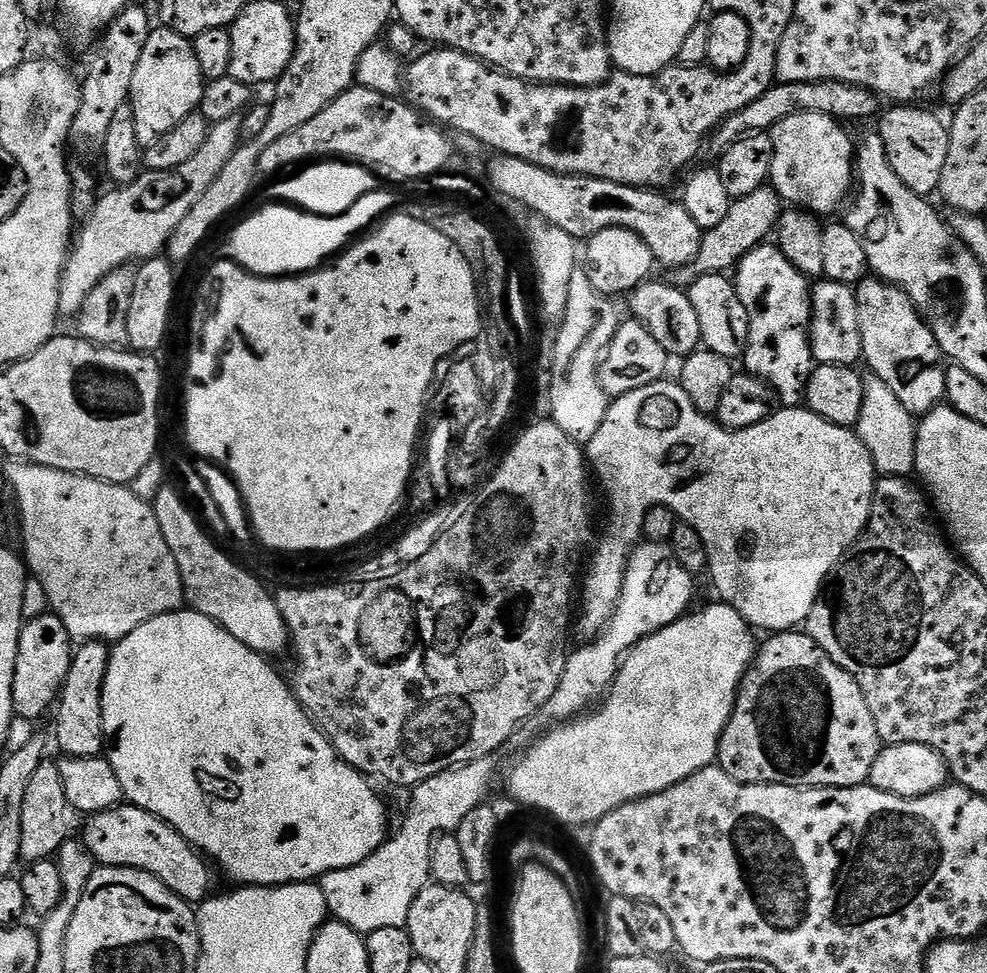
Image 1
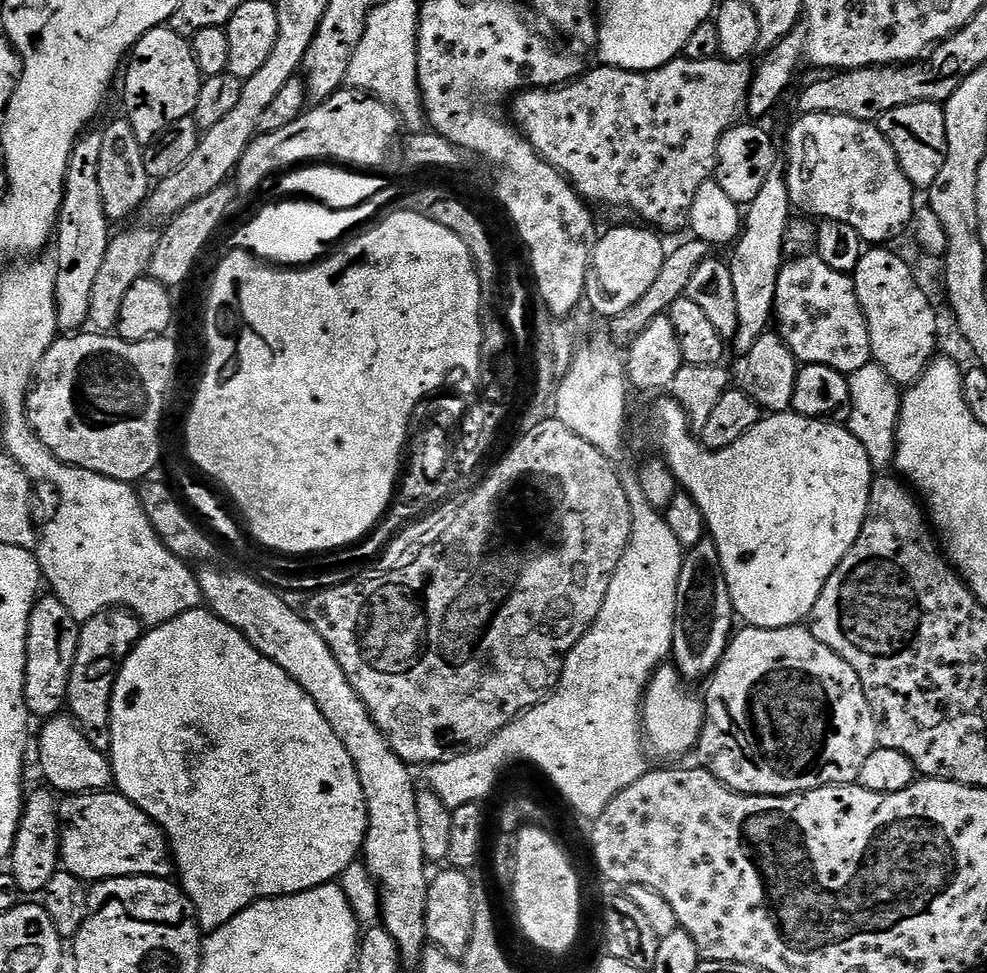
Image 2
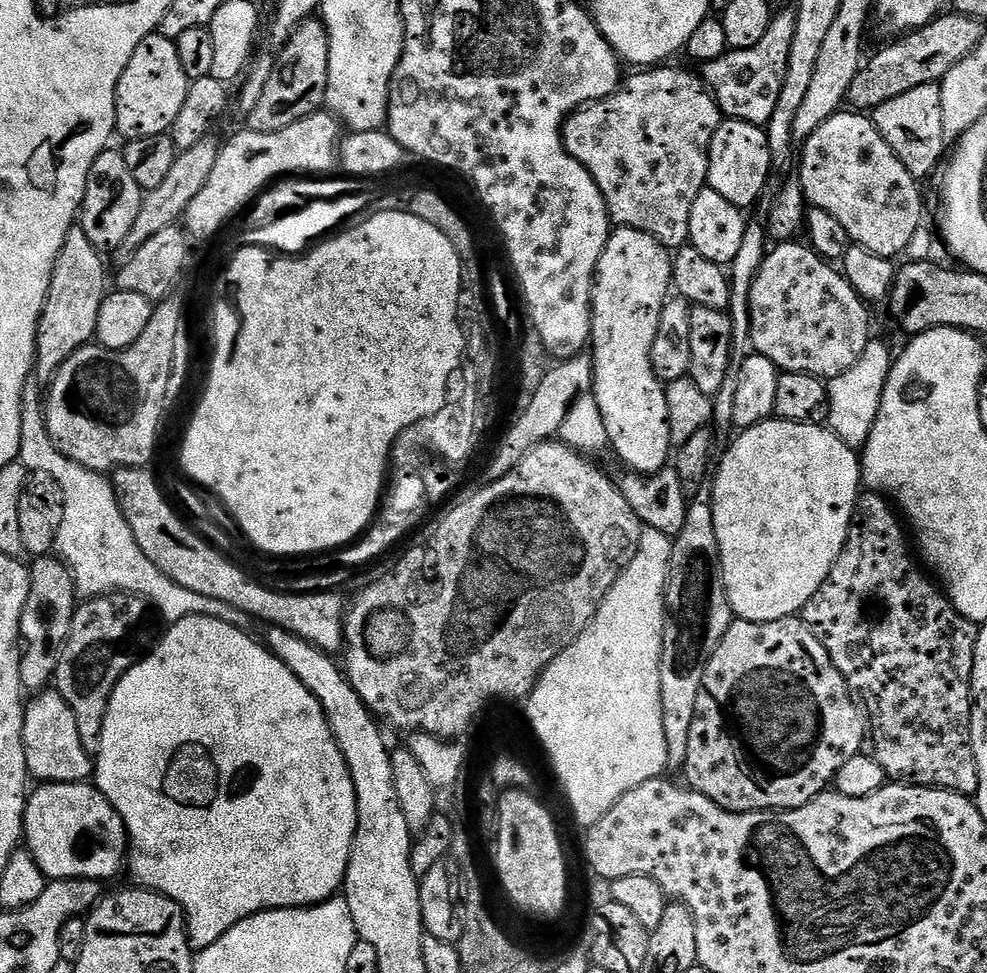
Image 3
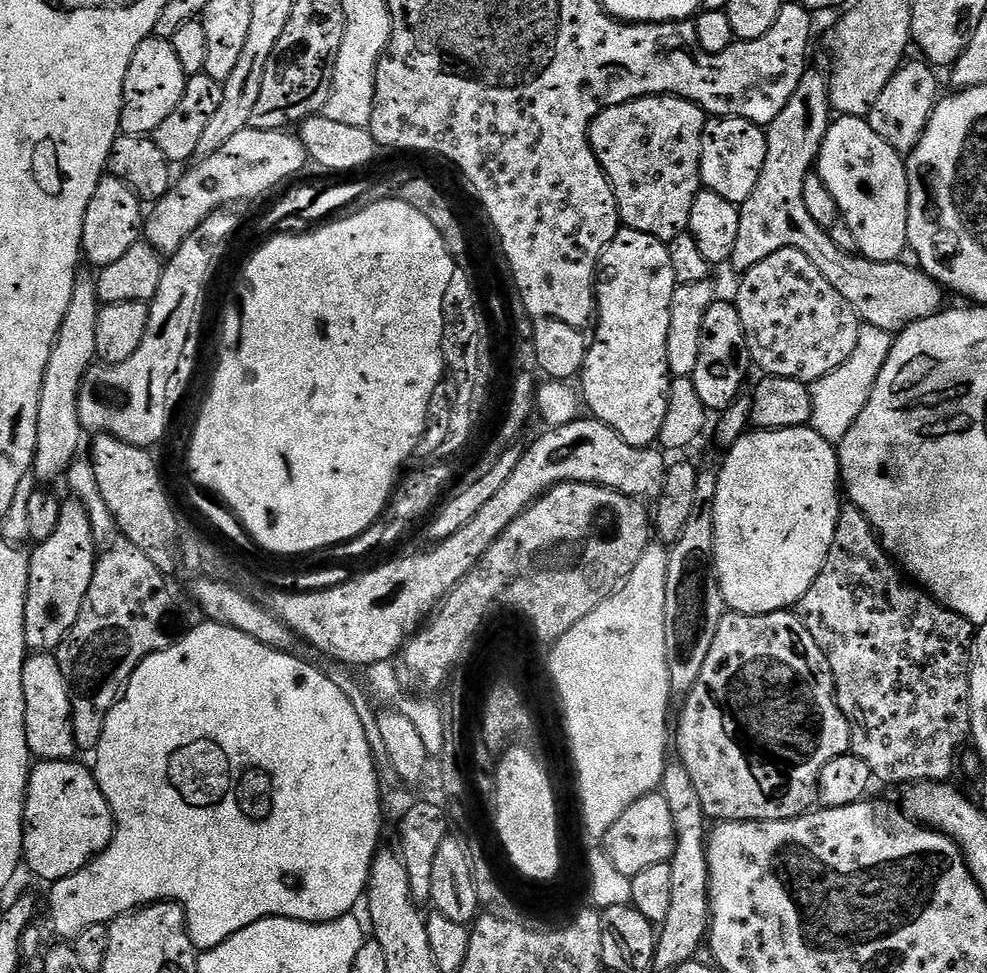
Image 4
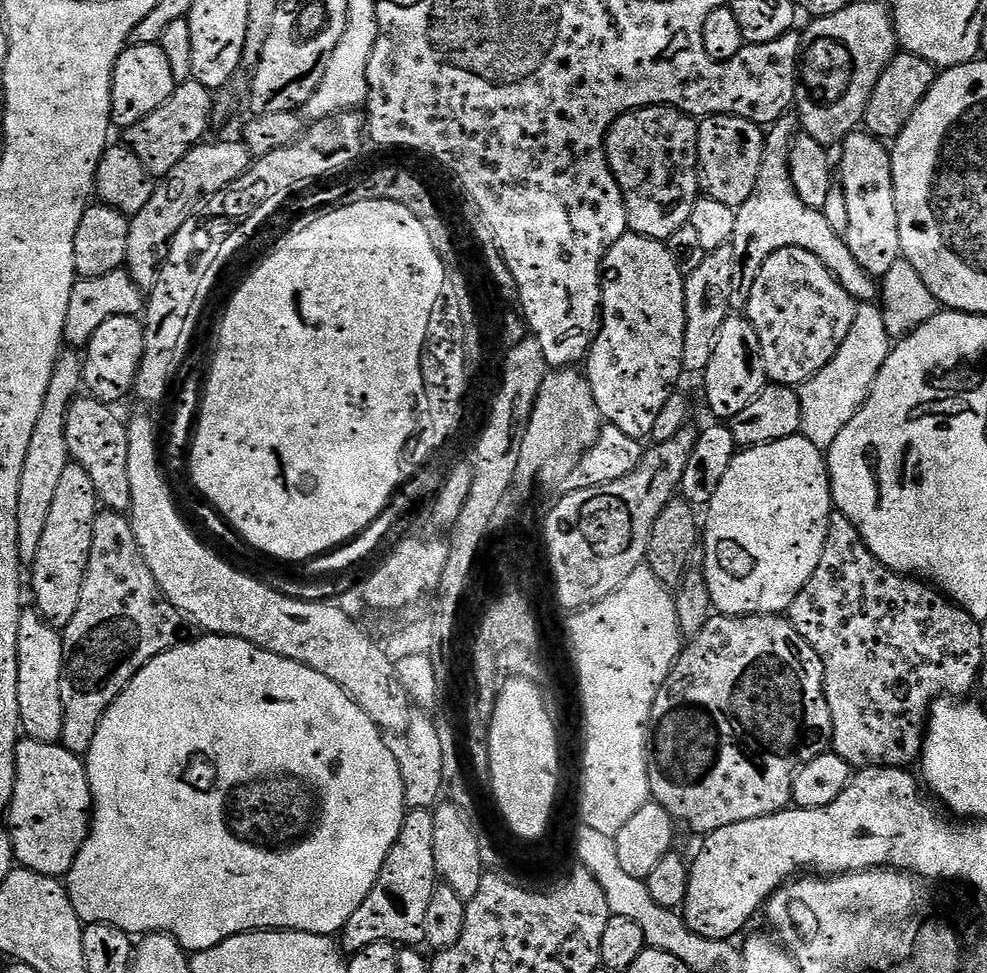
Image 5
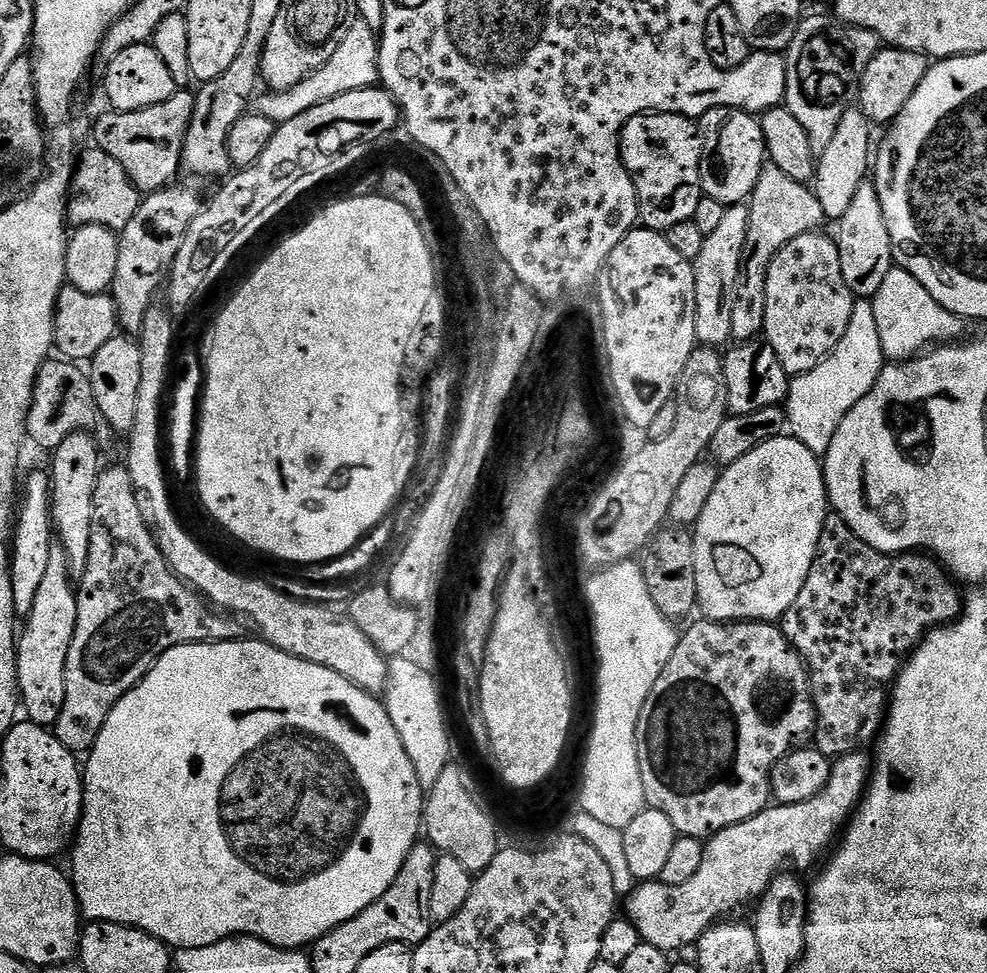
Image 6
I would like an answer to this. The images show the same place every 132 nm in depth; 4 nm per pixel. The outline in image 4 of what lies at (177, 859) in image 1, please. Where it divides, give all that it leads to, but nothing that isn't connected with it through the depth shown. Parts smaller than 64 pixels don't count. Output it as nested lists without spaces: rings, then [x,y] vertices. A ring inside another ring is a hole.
[[[75,759],[42,760],[33,763],[28,773],[28,801],[24,803],[23,863],[38,879],[47,882],[70,878],[70,874],[82,870],[91,860],[104,853],[116,831],[116,821],[112,819],[112,811],[98,786],[93,769],[83,768],[76,763]]]

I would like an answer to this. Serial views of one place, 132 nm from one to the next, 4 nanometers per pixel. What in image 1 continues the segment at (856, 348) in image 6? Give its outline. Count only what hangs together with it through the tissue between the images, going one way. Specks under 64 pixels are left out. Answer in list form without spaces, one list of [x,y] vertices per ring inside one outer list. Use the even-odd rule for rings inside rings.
[[[868,374],[864,376],[864,398],[862,414],[854,429],[862,446],[870,454],[880,476],[911,477],[916,471],[916,430],[918,424],[910,410],[898,402],[894,390],[882,382],[882,378]]]

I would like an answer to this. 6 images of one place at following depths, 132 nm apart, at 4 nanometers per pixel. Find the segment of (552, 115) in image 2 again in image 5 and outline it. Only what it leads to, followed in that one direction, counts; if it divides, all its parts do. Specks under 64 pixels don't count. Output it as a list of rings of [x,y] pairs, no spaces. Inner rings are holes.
[[[639,108],[620,116],[604,139],[610,170],[622,190],[631,231],[667,242],[678,226],[688,223],[700,191],[698,124],[676,108]]]

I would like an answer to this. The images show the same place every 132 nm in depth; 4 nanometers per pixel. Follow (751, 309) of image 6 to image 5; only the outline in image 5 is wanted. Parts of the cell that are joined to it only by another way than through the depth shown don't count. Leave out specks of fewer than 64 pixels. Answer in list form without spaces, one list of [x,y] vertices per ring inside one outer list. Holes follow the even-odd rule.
[[[785,114],[767,129],[762,150],[762,166],[758,170],[758,182],[754,182],[754,194],[746,198],[741,208],[736,209],[734,234],[731,246],[734,250],[734,279],[730,281],[730,306],[733,310],[747,309],[750,290],[758,270],[774,254],[783,248],[797,246],[817,246],[820,261],[836,276],[837,282],[846,289],[857,302],[872,302],[878,296],[878,280],[862,266],[858,266],[850,246],[841,233],[835,232],[826,222],[823,211],[806,206],[794,190],[790,178],[790,148],[798,135],[798,120],[795,115]]]

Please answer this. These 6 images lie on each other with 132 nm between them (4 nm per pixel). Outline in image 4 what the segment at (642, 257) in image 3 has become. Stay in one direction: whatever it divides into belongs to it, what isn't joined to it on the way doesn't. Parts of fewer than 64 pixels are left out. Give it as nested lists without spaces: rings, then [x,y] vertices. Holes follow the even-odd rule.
[[[621,227],[600,256],[594,293],[598,323],[584,366],[578,373],[578,388],[586,408],[588,406],[592,411],[589,413],[610,426],[610,430],[614,430],[623,440],[630,442],[630,446],[651,448],[660,439],[662,422],[666,418],[668,391],[673,381],[668,370],[666,338],[670,334],[672,299],[677,287],[667,243],[650,234],[642,234],[642,230]]]

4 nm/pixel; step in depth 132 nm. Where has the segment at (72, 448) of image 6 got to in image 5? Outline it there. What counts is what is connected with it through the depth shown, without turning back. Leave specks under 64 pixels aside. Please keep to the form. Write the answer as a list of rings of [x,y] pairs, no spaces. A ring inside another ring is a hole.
[[[69,462],[58,486],[58,495],[50,505],[50,518],[46,521],[46,534],[42,534],[41,544],[35,562],[30,566],[32,590],[37,611],[52,627],[63,628],[74,618],[81,597],[82,582],[89,566],[89,552],[92,549],[92,527],[98,515],[98,501],[94,482],[86,470],[75,462]]]

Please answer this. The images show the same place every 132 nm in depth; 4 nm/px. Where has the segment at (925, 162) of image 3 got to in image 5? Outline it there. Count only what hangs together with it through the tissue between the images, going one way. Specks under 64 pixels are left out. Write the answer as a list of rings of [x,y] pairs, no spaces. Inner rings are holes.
[[[903,50],[897,51],[896,57],[888,63],[886,70],[882,70],[878,82],[871,85],[863,122],[868,135],[885,142],[895,141],[902,134],[906,122],[910,122],[914,110],[918,110],[922,98],[926,98],[937,75],[938,70],[933,64],[926,62],[926,58],[918,58]]]

